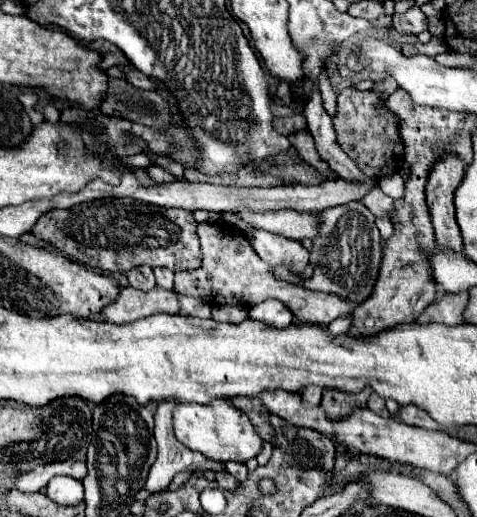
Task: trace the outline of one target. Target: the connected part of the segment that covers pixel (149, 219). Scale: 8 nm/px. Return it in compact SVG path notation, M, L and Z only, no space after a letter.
M97 199L71 209L53 209L41 221L33 235L45 239L63 251L105 273L129 273L137 265L167 267L173 271L201 265L197 221L191 211L165 209L137 199Z

